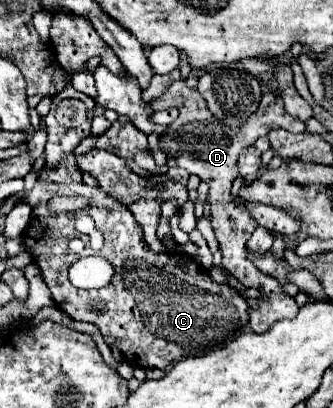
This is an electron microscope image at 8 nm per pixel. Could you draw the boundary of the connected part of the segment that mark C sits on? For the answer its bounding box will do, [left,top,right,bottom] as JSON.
[24,85,250,369]

